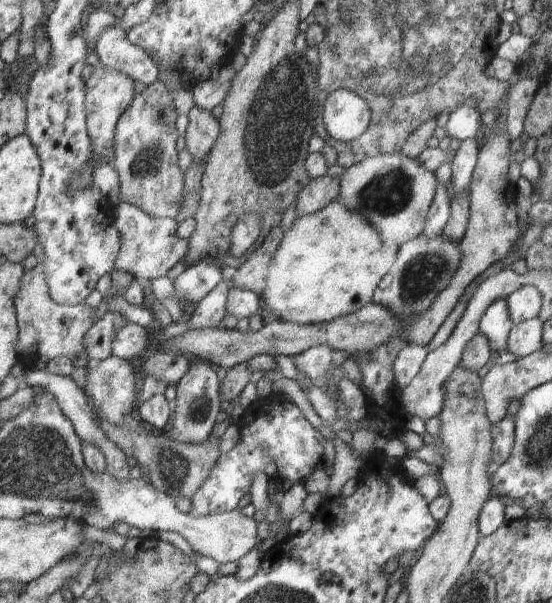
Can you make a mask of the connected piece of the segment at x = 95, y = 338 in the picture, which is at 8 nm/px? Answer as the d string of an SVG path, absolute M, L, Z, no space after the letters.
M107 311L103 318L97 320L83 337L85 352L91 361L105 360L111 355L111 340L117 336L115 332L127 322L117 312Z

